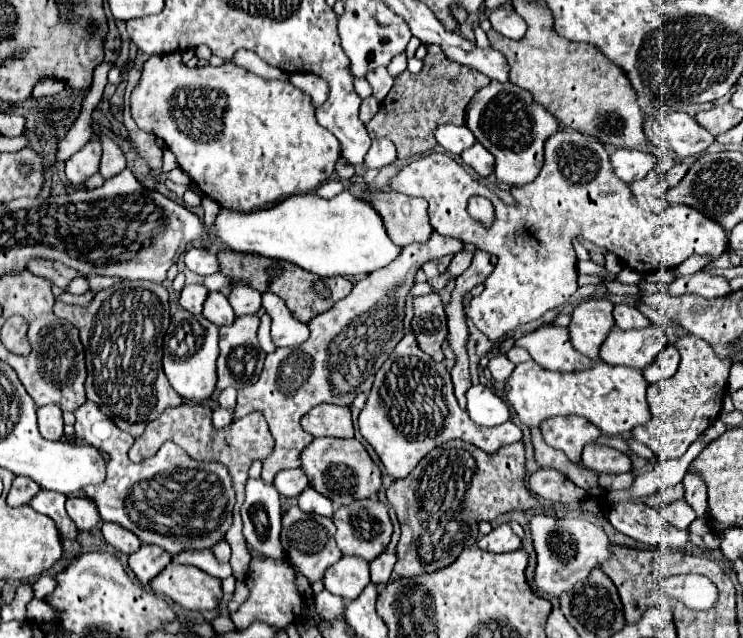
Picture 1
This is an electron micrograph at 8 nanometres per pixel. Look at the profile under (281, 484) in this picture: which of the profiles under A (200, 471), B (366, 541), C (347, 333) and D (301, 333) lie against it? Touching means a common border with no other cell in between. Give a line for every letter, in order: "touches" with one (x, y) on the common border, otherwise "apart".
A: apart
B: apart
C: touches (283, 469)
D: apart

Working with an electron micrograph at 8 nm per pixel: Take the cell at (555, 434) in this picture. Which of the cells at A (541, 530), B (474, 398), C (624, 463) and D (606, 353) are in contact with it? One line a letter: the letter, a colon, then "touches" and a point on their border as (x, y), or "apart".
A: apart
B: apart
C: touches (582, 450)
D: apart

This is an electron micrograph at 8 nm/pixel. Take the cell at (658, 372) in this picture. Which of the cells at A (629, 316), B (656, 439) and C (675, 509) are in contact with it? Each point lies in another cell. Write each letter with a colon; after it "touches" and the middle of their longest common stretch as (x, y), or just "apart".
A: apart
B: touches (674, 372)
C: apart

